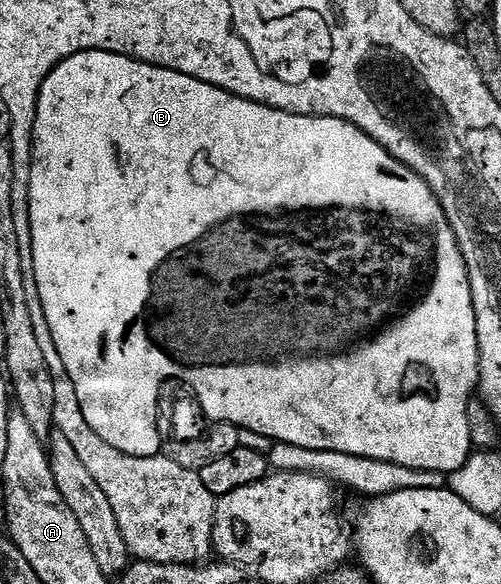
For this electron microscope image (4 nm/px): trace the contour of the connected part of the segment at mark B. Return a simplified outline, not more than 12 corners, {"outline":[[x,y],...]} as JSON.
{"outline":[[89,49],[32,281],[88,425],[447,475],[468,267],[364,130]]}

